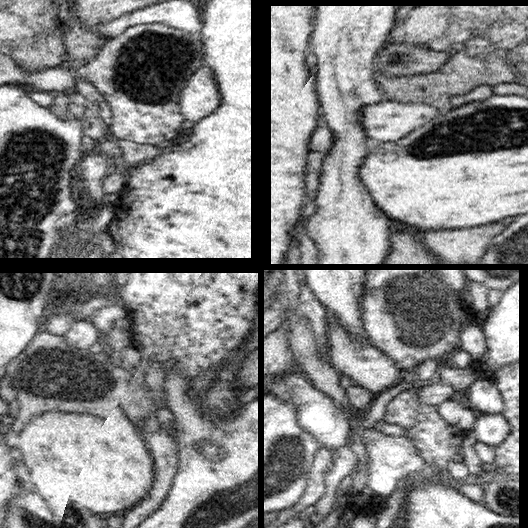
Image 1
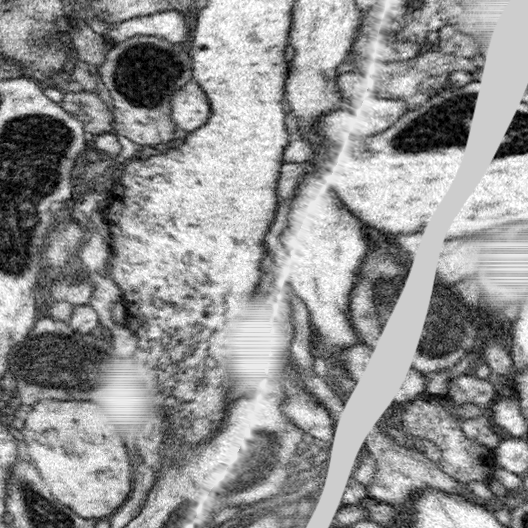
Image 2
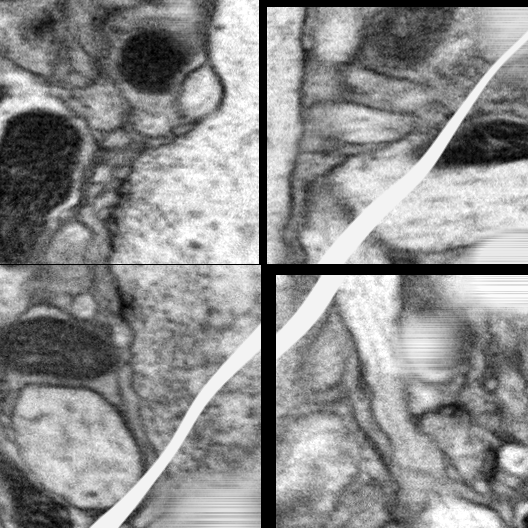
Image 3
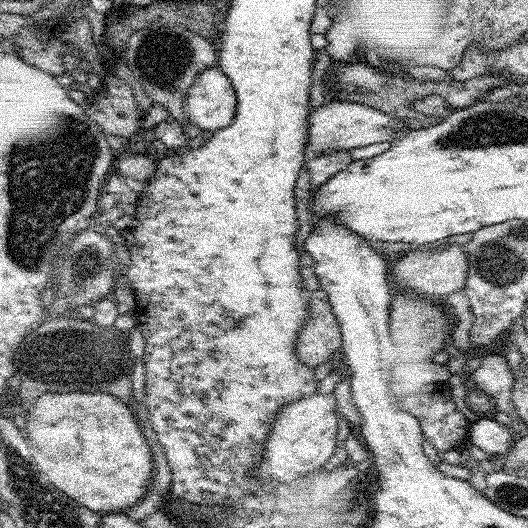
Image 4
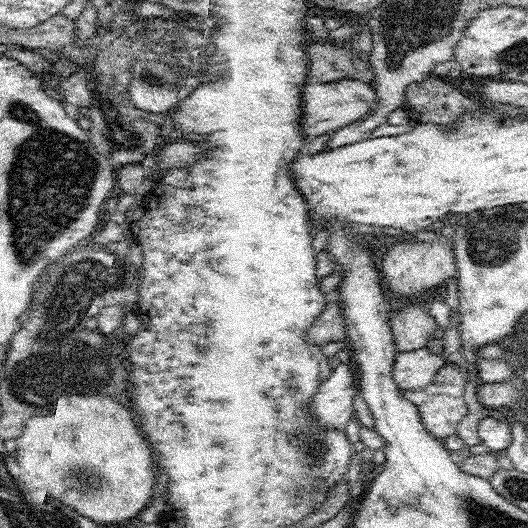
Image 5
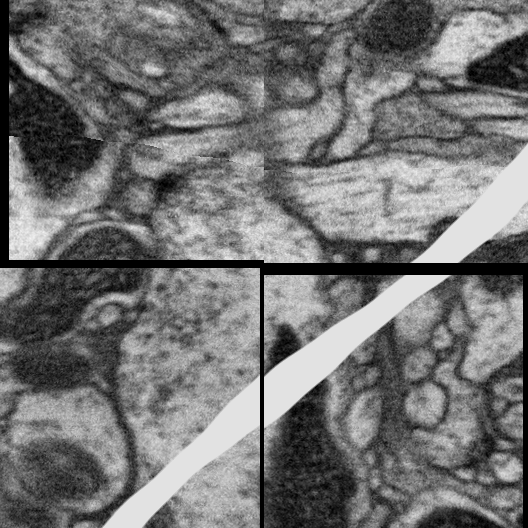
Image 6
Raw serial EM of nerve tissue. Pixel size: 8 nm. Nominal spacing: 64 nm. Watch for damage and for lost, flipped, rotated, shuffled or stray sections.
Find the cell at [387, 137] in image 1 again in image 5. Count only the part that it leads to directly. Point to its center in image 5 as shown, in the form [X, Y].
[327, 108]

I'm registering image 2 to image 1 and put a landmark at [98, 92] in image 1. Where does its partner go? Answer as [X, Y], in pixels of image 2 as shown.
[99, 91]

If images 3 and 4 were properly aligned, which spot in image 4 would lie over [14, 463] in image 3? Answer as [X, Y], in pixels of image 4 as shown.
[26, 464]

